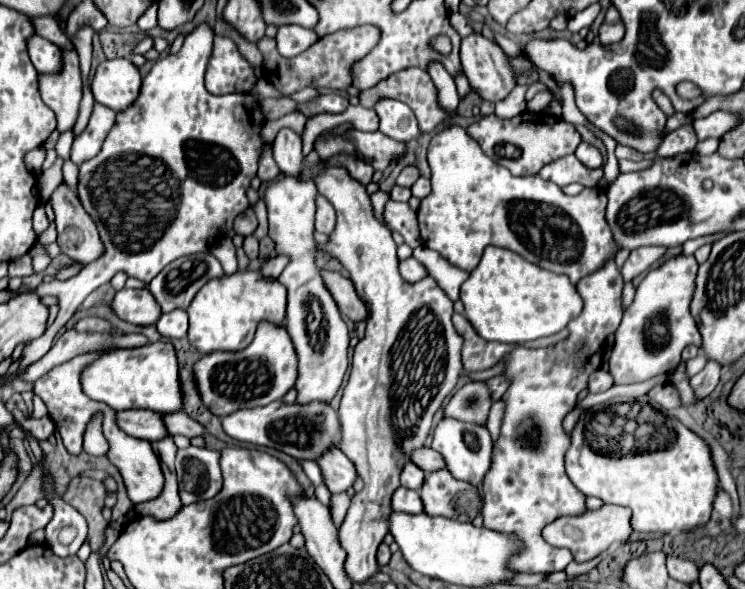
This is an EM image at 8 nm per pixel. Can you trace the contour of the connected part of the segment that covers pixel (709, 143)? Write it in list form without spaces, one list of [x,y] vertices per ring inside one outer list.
[[[706,138],[706,140],[700,140],[698,146],[696,146],[696,152],[698,152],[698,154],[712,154],[712,152],[718,150],[718,144],[720,144],[718,138]]]

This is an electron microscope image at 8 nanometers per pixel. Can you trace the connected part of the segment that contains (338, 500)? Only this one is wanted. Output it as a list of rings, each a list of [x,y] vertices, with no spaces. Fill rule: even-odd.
[[[346,492],[332,494],[332,498],[330,498],[330,514],[332,514],[332,522],[334,522],[336,528],[340,528],[348,506],[350,506],[350,496]]]

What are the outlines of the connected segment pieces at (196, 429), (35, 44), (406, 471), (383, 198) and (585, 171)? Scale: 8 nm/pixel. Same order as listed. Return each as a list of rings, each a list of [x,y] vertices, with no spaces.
[[[178,410],[178,412],[170,412],[168,416],[162,416],[164,420],[164,426],[166,426],[166,432],[170,436],[176,436],[176,434],[184,434],[188,438],[192,436],[202,436],[204,434],[204,428],[200,428],[200,424],[196,424],[196,420],[192,420],[186,412]]]
[[[36,34],[28,38],[28,56],[40,74],[54,74],[60,70],[62,50]]]
[[[406,462],[404,468],[402,468],[402,472],[400,472],[400,484],[402,484],[404,488],[418,490],[422,482],[424,482],[424,472],[422,472],[416,464]]]
[[[374,192],[372,194],[372,210],[374,210],[374,216],[378,218],[378,220],[382,220],[382,210],[384,210],[384,204],[388,202],[388,194],[386,192]]]
[[[574,154],[562,156],[560,160],[554,160],[550,164],[546,164],[540,172],[540,178],[550,180],[558,186],[566,186],[570,182],[578,182],[582,186],[598,186],[598,180],[604,176],[602,170],[590,170],[588,166],[584,166]]]

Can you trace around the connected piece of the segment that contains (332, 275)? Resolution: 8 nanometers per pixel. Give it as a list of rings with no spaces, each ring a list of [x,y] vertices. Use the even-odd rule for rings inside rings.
[[[320,270],[320,276],[324,280],[324,286],[328,288],[328,292],[332,294],[334,302],[338,304],[340,312],[344,316],[348,316],[350,320],[358,322],[358,320],[366,320],[368,312],[364,302],[356,296],[356,290],[352,286],[352,282],[344,276],[340,276],[338,272],[328,272],[328,270]]]

